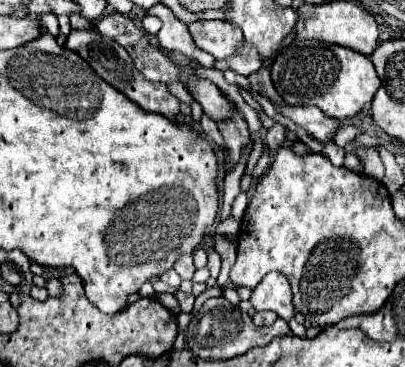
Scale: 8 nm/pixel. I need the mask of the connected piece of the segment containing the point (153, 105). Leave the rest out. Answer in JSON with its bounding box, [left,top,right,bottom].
[65,28,181,120]

